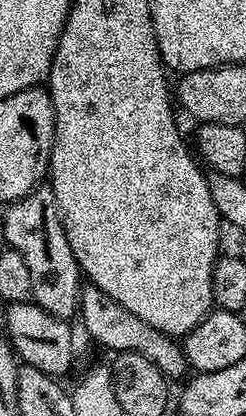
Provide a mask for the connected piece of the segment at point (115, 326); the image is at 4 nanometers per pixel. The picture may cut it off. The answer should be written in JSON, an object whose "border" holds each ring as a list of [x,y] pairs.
{"border":[[[90,285],[82,288],[78,314],[81,319],[83,315],[83,327],[91,334],[92,339],[101,346],[108,347],[111,353],[141,353],[141,357],[149,357],[149,361],[153,361],[153,365],[157,365],[157,369],[161,369],[161,373],[171,381],[179,378],[182,380],[188,374],[186,371],[189,371],[189,364],[183,356],[182,346],[172,336],[161,334],[145,321],[141,321],[141,317],[133,317],[129,309],[117,305],[117,301],[113,301],[113,297],[109,297],[101,289]]]}

